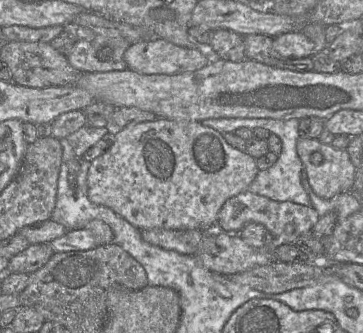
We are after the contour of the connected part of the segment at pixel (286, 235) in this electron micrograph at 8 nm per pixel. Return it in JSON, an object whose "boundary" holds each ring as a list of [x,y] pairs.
{"boundary":[[[247,190],[224,203],[218,214],[217,229],[238,234],[248,223],[262,224],[271,233],[277,246],[280,246],[282,244],[294,244],[299,236],[312,231],[318,219],[319,215],[312,206],[304,206],[289,201],[274,201]]]}

